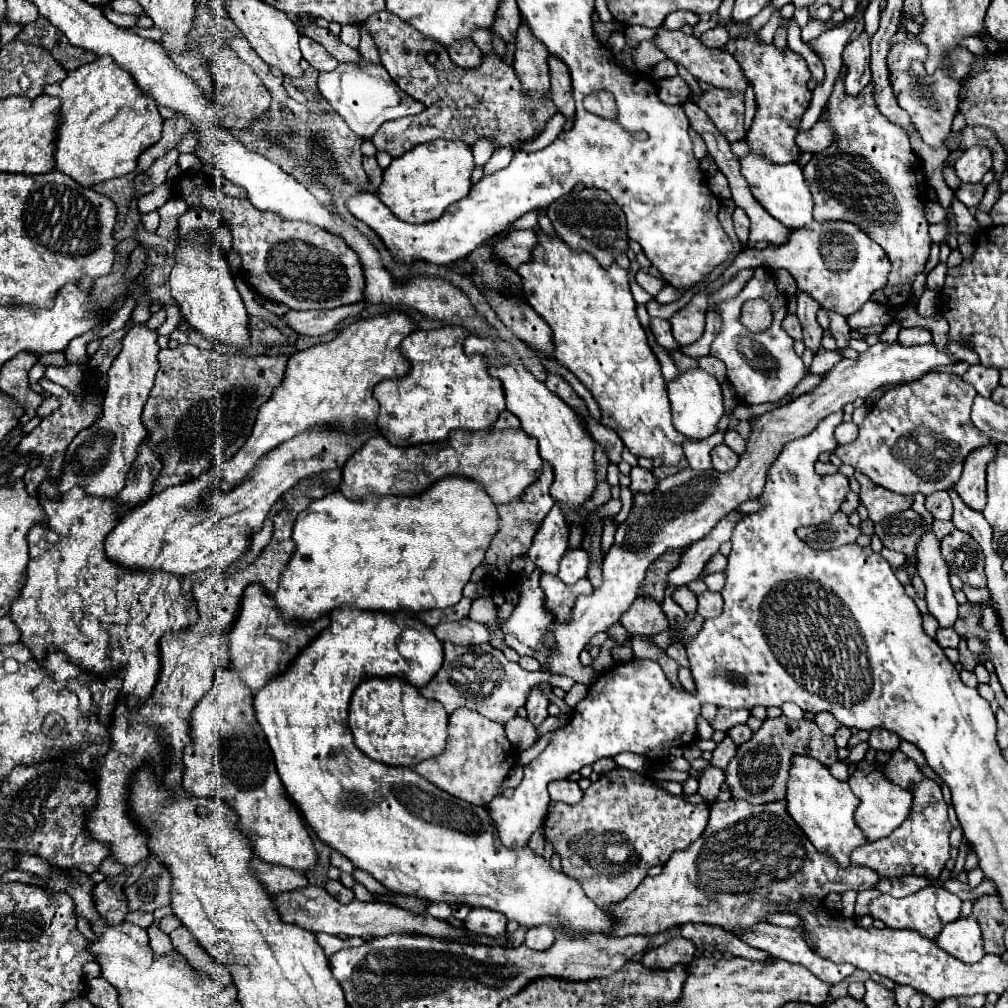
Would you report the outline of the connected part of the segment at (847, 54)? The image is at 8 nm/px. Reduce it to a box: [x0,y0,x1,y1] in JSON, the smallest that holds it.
[843,30,871,96]

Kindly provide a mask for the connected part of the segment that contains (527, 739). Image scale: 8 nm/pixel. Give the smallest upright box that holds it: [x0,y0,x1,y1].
[505,716,537,750]

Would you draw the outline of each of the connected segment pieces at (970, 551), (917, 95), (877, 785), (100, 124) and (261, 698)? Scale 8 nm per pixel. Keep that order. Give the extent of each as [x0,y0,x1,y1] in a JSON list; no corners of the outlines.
[[941,528,987,588],[887,40,975,148],[849,770,913,842],[45,56,163,186],[253,606,615,936]]

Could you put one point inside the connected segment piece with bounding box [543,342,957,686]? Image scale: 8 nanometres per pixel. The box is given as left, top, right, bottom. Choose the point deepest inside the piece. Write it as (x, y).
(684, 508)

